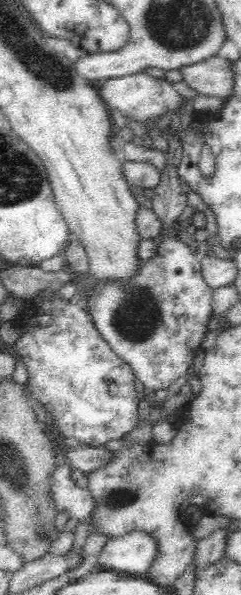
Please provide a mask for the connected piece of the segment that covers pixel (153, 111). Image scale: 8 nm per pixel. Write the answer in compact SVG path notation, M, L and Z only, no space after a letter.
M145 72L133 73L123 77L114 77L104 81L98 93L108 107L121 111L124 116L132 117L144 126L150 117L160 117L166 111L176 111L182 105L182 96L166 79L156 79Z

